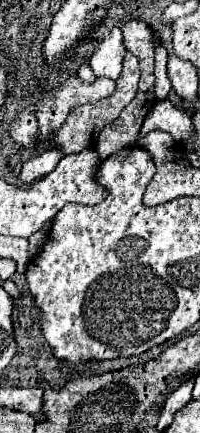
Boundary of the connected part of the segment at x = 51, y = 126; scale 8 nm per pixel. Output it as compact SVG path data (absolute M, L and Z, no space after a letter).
M79 76L67 78L55 92L47 94L43 100L37 102L37 140L47 140L67 118L67 112L75 106L98 101L111 96L115 90L114 80L98 77L94 82L83 82Z

